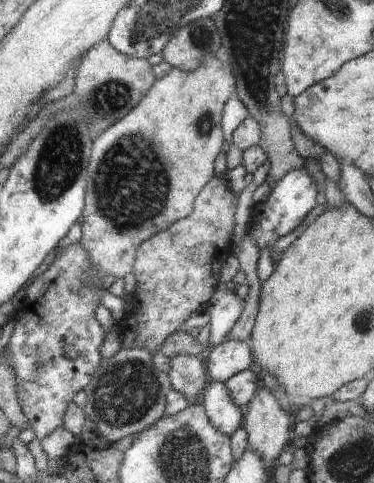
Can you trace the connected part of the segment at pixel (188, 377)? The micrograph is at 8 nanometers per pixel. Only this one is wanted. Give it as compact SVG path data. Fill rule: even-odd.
M178 355L170 360L170 371L167 374L174 391L186 397L188 407L199 404L197 397L204 393L209 380L204 362L195 356Z

